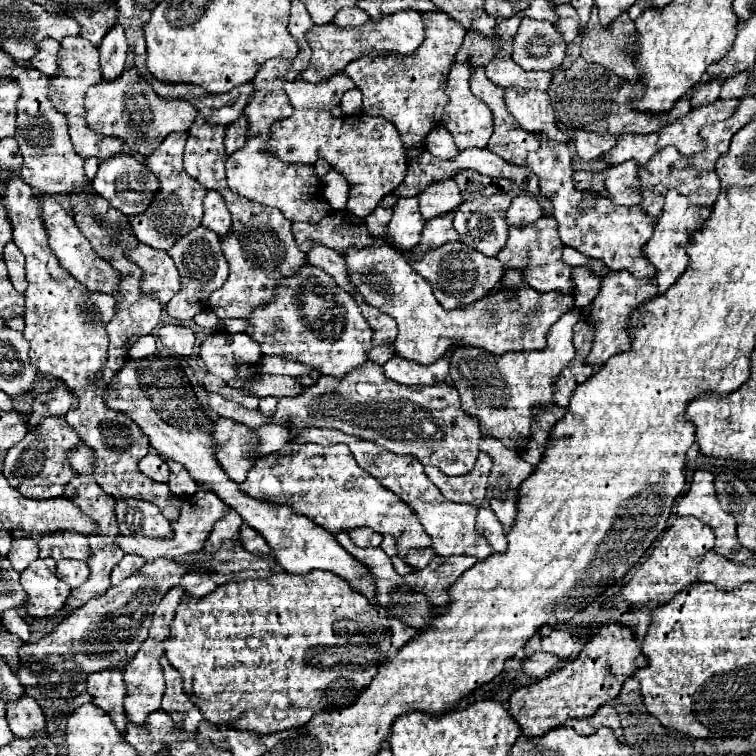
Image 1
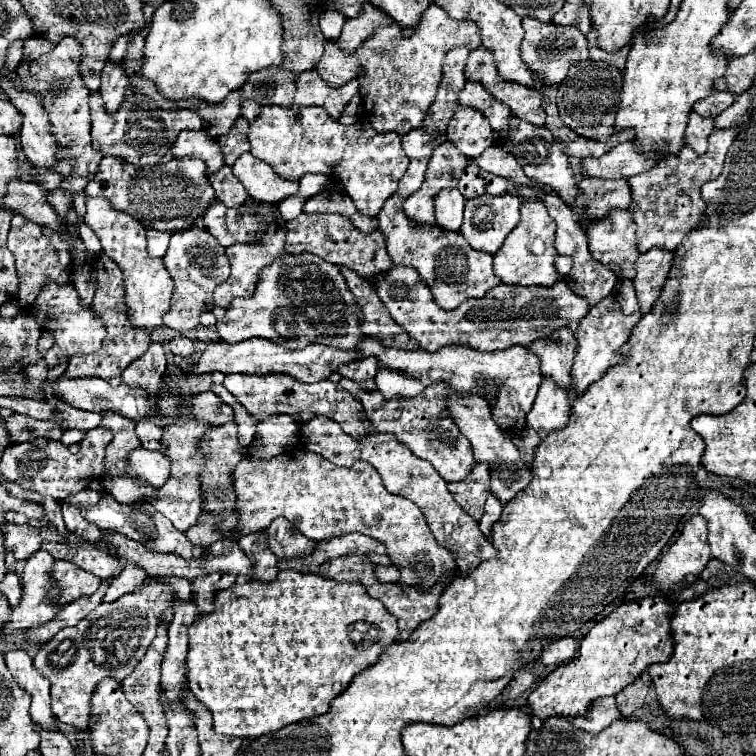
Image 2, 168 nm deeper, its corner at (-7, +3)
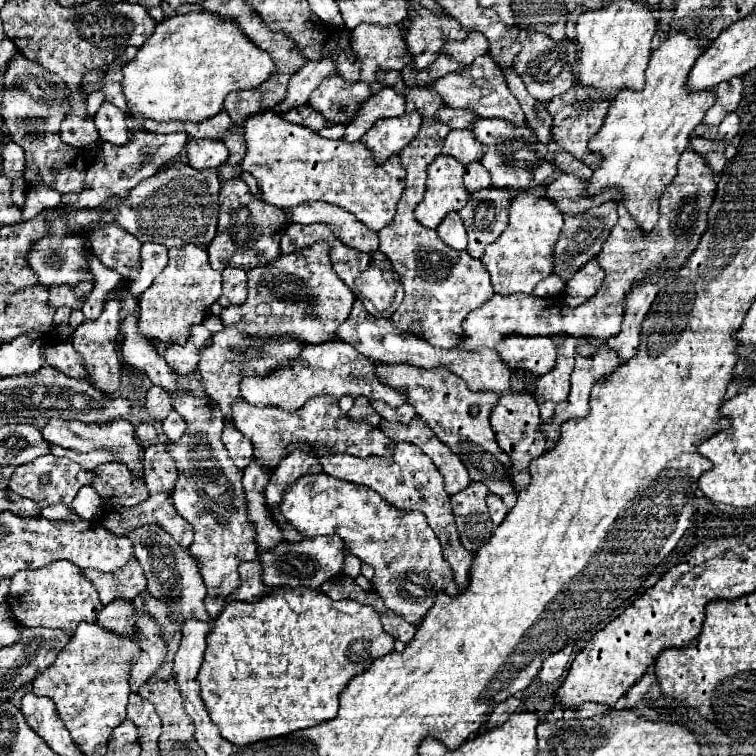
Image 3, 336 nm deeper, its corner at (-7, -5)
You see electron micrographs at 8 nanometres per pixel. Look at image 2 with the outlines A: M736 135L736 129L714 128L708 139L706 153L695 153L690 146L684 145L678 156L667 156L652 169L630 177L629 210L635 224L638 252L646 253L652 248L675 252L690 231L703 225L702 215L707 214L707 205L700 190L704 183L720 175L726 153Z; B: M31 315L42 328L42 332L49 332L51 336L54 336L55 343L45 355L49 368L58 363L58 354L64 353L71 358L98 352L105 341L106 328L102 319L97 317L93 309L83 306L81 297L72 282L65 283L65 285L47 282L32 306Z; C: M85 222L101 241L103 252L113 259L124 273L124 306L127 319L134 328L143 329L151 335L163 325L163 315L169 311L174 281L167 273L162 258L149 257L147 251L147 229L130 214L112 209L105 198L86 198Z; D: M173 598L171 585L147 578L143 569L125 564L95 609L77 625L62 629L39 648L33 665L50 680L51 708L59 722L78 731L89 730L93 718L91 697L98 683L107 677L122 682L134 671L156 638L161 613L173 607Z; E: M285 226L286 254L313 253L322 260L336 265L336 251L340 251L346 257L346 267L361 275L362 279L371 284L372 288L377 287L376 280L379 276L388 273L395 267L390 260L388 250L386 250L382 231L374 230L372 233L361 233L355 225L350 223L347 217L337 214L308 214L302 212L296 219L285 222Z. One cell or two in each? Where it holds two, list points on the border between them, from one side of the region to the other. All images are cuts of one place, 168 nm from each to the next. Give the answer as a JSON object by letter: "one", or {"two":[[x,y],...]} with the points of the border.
{"A":"one","B":"one","C":"one","D":{"two":[[147,578],[136,591],[123,594],[111,602],[102,602]]},"E":"one"}

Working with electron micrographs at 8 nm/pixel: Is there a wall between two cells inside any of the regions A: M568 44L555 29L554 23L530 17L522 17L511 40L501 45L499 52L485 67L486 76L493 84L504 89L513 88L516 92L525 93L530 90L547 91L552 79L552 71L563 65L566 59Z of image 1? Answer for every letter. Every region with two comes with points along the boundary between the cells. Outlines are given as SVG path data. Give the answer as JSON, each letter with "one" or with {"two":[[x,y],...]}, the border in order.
{"A":{"two":[[512,39],[511,58],[521,67],[527,70],[548,70],[551,72]]}}

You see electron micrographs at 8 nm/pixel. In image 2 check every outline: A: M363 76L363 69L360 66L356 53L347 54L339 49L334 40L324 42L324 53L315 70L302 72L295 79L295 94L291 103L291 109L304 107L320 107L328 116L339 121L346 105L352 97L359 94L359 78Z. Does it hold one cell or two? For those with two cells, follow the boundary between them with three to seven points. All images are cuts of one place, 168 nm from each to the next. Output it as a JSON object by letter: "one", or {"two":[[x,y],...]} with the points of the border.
{"A":{"two":[[314,70],[329,86],[341,86],[353,78],[358,78]]}}

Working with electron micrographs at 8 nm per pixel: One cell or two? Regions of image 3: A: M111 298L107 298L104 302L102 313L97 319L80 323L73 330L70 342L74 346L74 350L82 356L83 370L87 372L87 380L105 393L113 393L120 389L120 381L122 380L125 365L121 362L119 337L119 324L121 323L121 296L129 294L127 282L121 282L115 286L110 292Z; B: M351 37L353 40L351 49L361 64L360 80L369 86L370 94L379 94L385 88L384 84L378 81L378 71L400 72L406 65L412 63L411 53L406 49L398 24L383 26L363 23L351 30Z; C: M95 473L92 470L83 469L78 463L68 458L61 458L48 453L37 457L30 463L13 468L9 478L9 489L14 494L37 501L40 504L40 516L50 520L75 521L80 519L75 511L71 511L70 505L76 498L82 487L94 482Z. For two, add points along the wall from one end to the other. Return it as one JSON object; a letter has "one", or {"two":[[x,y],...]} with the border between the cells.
{"A":"one","B":"one","C":{"two":[[68,506],[62,503],[54,503],[41,507]]}}

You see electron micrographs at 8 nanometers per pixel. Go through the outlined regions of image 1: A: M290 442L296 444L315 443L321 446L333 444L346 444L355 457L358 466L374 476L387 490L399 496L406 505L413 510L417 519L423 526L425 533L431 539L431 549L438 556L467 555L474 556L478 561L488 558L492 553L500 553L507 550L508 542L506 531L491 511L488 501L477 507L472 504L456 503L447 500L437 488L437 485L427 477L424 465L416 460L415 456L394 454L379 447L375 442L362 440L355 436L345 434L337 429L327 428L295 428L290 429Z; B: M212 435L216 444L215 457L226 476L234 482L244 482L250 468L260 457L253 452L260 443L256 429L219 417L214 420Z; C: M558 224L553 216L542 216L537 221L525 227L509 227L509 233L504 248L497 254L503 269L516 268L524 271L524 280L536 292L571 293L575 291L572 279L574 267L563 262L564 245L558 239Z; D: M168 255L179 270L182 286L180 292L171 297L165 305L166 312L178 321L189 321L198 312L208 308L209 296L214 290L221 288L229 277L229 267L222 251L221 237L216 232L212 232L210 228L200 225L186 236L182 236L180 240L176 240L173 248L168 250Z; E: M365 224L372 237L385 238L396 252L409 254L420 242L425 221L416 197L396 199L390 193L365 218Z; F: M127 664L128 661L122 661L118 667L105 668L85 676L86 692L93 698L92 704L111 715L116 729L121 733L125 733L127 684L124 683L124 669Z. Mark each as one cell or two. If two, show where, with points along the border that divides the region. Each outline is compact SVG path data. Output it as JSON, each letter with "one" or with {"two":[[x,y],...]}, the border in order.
{"A":{"two":[[478,509],[475,528],[485,538],[494,552]]},"B":"one","C":"one","D":"one","E":{"two":[[396,199],[392,205],[390,219],[386,224],[386,237]]},"F":"one"}

